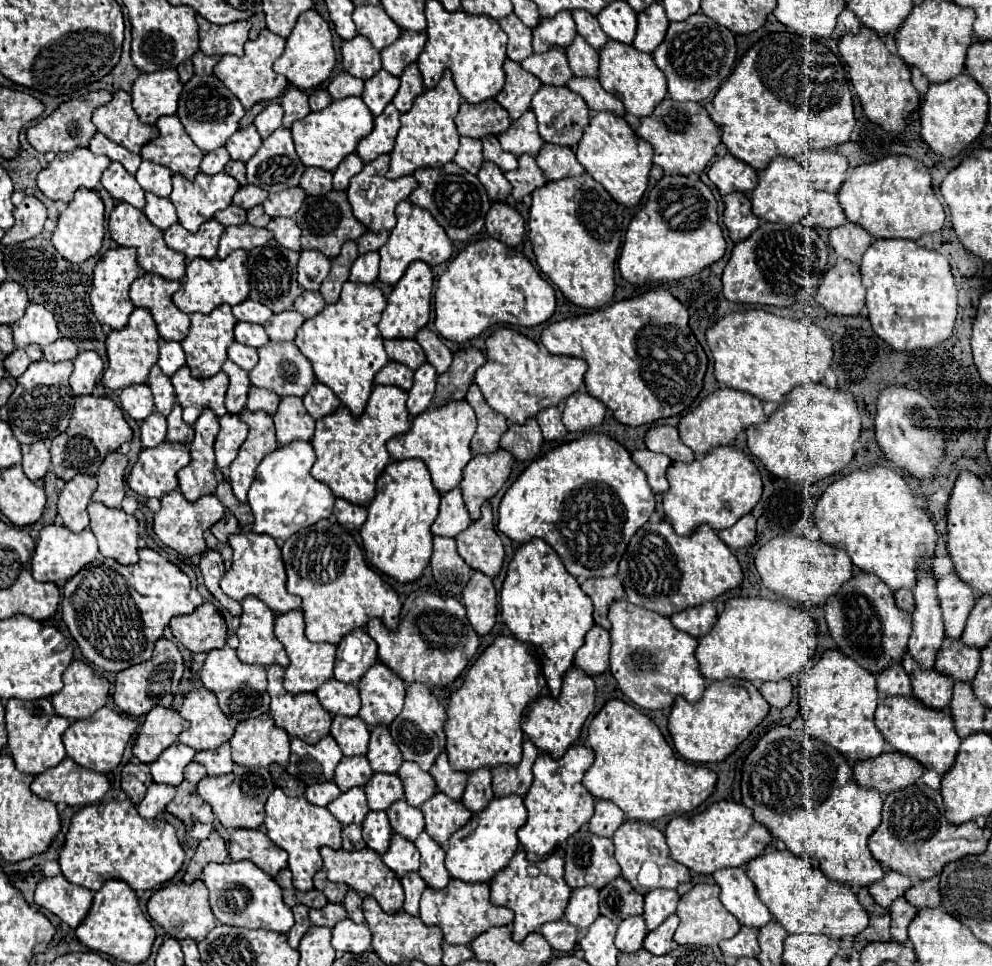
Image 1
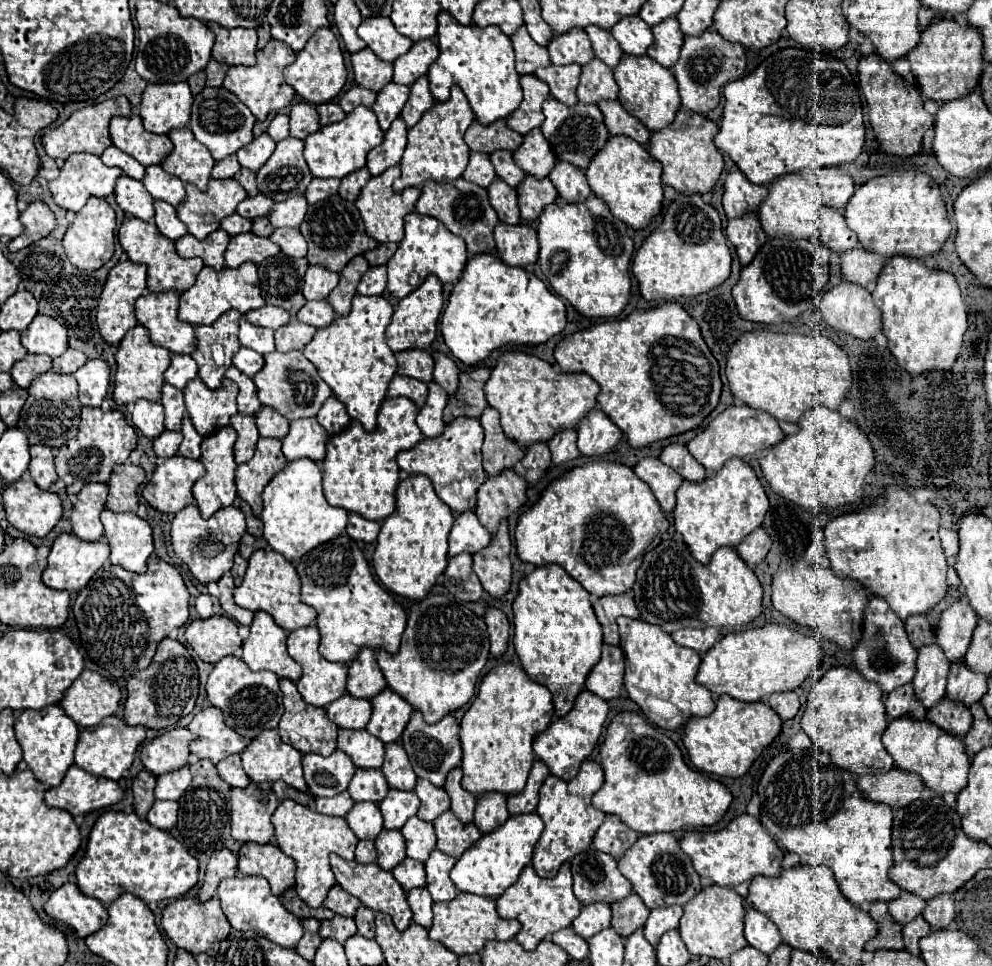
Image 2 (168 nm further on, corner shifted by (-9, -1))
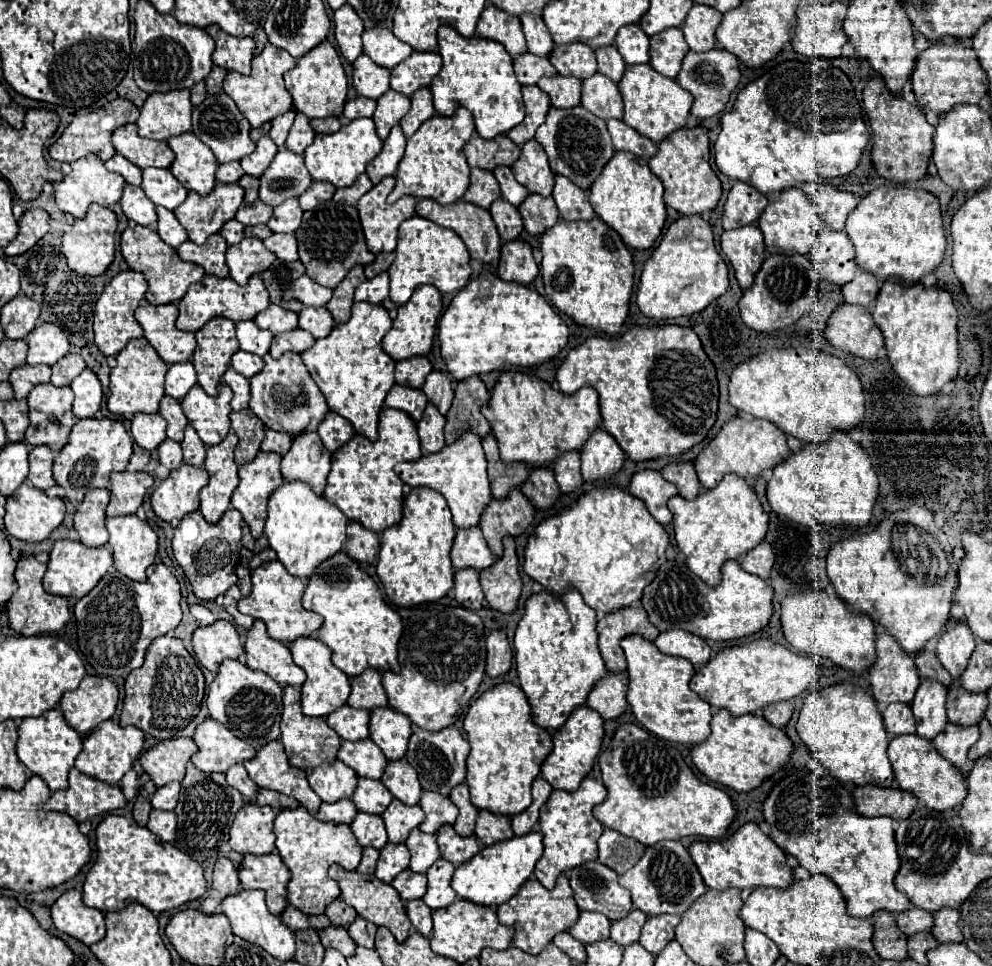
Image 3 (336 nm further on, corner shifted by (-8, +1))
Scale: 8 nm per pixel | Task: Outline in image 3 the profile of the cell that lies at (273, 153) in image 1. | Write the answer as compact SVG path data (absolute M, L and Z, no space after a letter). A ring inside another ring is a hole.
M287 147L277 151L275 159L259 177L259 181L259 199L267 201L271 207L277 207L289 197L299 197L313 183L309 171L305 169L303 155L291 153Z

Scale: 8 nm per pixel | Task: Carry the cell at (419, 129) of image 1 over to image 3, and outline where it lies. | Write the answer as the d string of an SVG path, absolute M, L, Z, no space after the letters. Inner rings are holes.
M457 107L451 117L433 115L427 119L409 139L407 151L397 169L397 185L387 197L389 203L395 203L403 195L413 195L417 199L431 197L439 203L453 203L463 197L465 189L469 187L469 165L463 153L463 145L475 133L473 115L465 107Z

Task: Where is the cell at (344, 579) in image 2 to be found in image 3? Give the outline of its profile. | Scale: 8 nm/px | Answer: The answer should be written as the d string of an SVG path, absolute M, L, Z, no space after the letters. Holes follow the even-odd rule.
M339 551L333 557L325 559L307 579L303 607L323 617L317 639L321 639L333 651L333 665L343 673L355 677L367 667L383 671L389 669L397 673L397 643L403 631L401 617L385 601L377 583L345 551Z

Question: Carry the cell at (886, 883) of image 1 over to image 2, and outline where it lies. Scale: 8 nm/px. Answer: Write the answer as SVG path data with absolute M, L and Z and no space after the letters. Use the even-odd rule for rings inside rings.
M902 893L898 899L894 899L892 903L888 903L888 911L890 915L898 921L898 923L910 923L910 919L922 915L922 911L926 909L926 901L922 901L922 897L912 895L912 893Z

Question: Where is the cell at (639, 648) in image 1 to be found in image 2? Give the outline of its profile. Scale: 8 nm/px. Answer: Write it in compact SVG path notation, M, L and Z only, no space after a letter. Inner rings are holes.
M620 617L620 647L624 651L626 659L626 675L624 675L624 687L628 691L628 697L642 709L646 719L666 731L678 731L682 729L688 719L692 717L706 717L714 711L714 699L712 693L696 683L696 671L700 667L700 655L694 655L694 651L680 647L672 641L668 633L664 633L660 627Z

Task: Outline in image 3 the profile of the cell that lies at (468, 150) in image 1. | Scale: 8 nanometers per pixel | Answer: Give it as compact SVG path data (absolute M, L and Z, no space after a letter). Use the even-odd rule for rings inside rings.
M471 169L471 183L469 189L465 193L465 201L481 205L485 209L489 209L489 205L501 195L501 189L497 185L497 179L493 177L493 171L487 169Z

